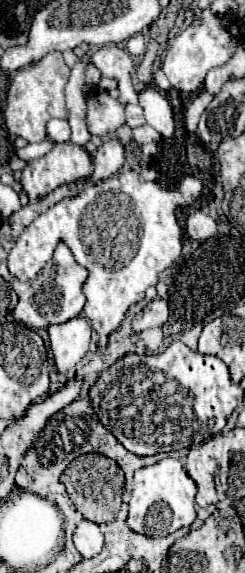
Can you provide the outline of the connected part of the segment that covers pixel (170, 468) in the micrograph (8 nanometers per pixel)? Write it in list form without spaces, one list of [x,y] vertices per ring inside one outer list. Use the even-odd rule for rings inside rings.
[[[164,458],[152,466],[134,472],[134,490],[130,498],[128,526],[140,534],[160,538],[176,532],[178,528],[190,526],[196,520],[194,510],[196,484],[186,474],[186,468],[178,458]]]

